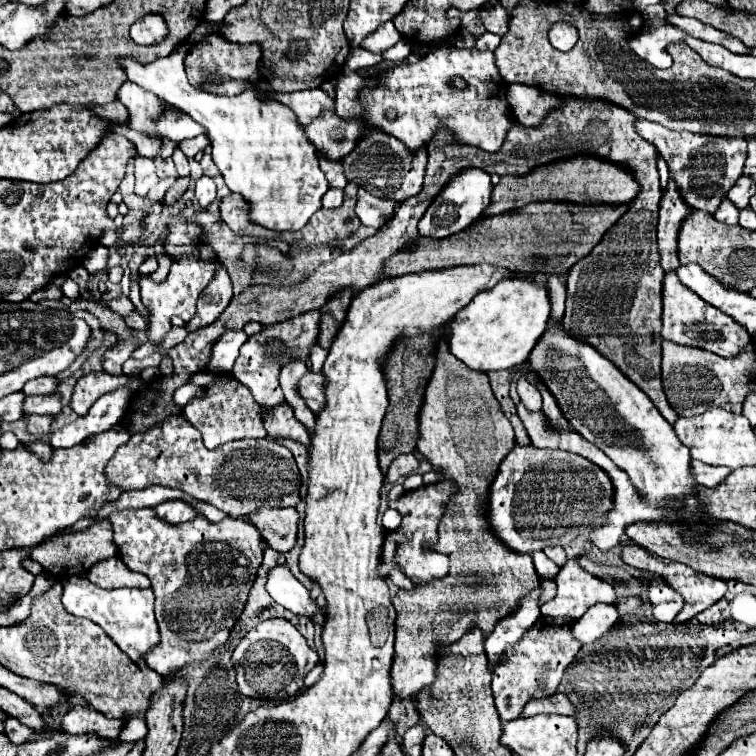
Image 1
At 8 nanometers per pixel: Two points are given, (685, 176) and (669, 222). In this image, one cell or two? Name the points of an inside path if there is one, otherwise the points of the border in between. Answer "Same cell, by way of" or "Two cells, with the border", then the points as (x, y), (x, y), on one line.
Two cells, with the border (671, 175), (673, 176), (673, 181), (676, 181), (676, 184), (679, 186), (681, 197), (684, 197), (689, 207), (695, 211)

